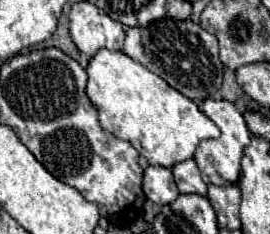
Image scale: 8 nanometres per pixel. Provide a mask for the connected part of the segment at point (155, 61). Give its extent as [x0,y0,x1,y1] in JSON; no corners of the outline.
[124,18,224,102]

